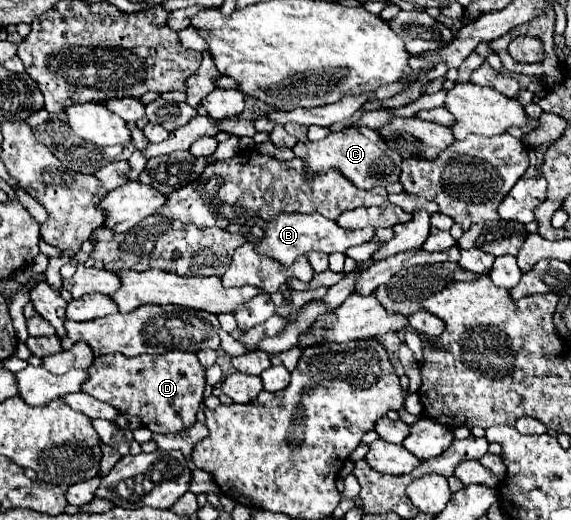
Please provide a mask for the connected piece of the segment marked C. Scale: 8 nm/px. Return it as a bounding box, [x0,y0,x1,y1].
[294,128,402,190]

